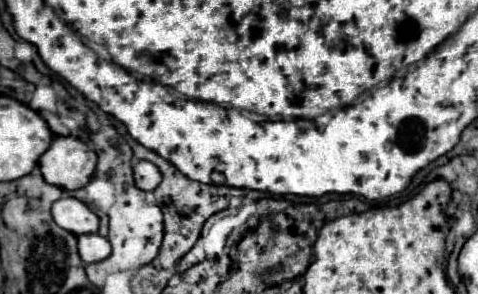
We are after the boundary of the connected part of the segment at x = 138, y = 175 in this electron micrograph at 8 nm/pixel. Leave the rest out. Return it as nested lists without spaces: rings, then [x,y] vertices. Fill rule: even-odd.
[[[138,160],[134,166],[134,180],[140,190],[148,192],[148,190],[154,190],[162,182],[162,174],[152,162]]]

